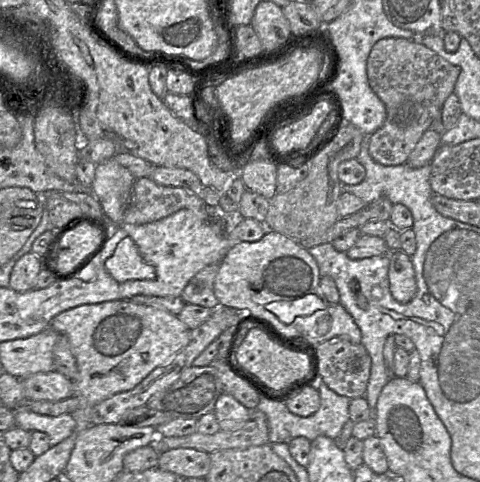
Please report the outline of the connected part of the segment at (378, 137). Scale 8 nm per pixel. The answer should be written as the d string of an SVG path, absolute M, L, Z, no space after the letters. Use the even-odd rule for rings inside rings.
M387 37L380 39L374 44L367 60L366 70L367 70L367 78L370 87L384 103L386 109L386 119L383 125L371 136L367 137L369 154L374 161L385 166L396 166L396 165L405 164L407 162L410 153L413 151L413 149L415 148L416 144L418 143L424 132L430 129L431 127L433 127L437 122L439 122L439 127L440 127L440 115L441 115L442 106L445 100L454 91L457 78L460 74L460 68L458 66L452 65L447 60L442 58L439 54L437 54L435 51L429 49L427 46L422 44L420 38L418 37L414 37L413 39L406 39L401 37Z

